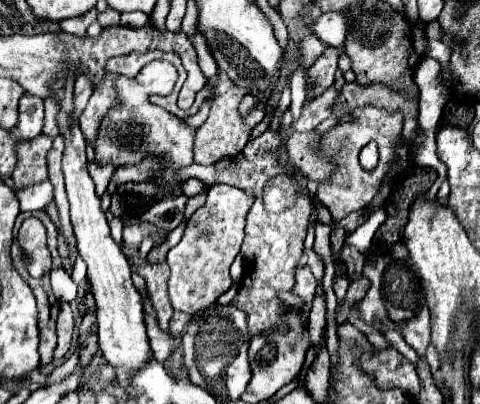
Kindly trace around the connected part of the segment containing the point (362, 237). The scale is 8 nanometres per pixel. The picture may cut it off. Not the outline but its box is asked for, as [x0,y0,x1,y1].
[345,209,387,252]

